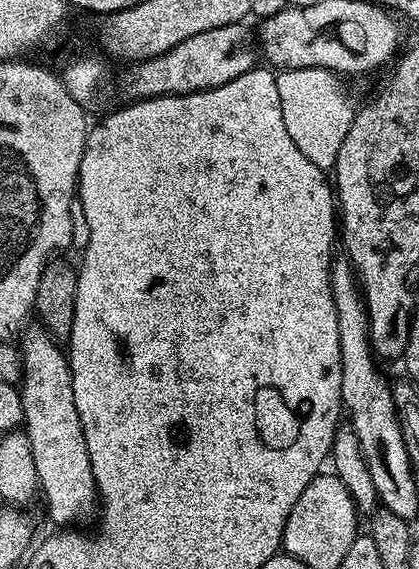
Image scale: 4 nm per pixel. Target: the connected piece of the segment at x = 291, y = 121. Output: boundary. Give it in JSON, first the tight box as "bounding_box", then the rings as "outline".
{"bounding_box":[277,69,356,171],"outline":[[[284,69],[277,76],[277,95],[281,95],[281,119],[285,119],[285,128],[293,138],[293,143],[297,143],[301,155],[305,155],[305,159],[313,159],[313,163],[317,163],[317,167],[321,167],[325,171],[334,170],[337,151],[341,151],[341,143],[345,143],[345,135],[349,135],[349,127],[355,118],[356,106],[351,105],[350,99],[339,90],[339,81],[341,81],[340,74],[329,69]]]}

